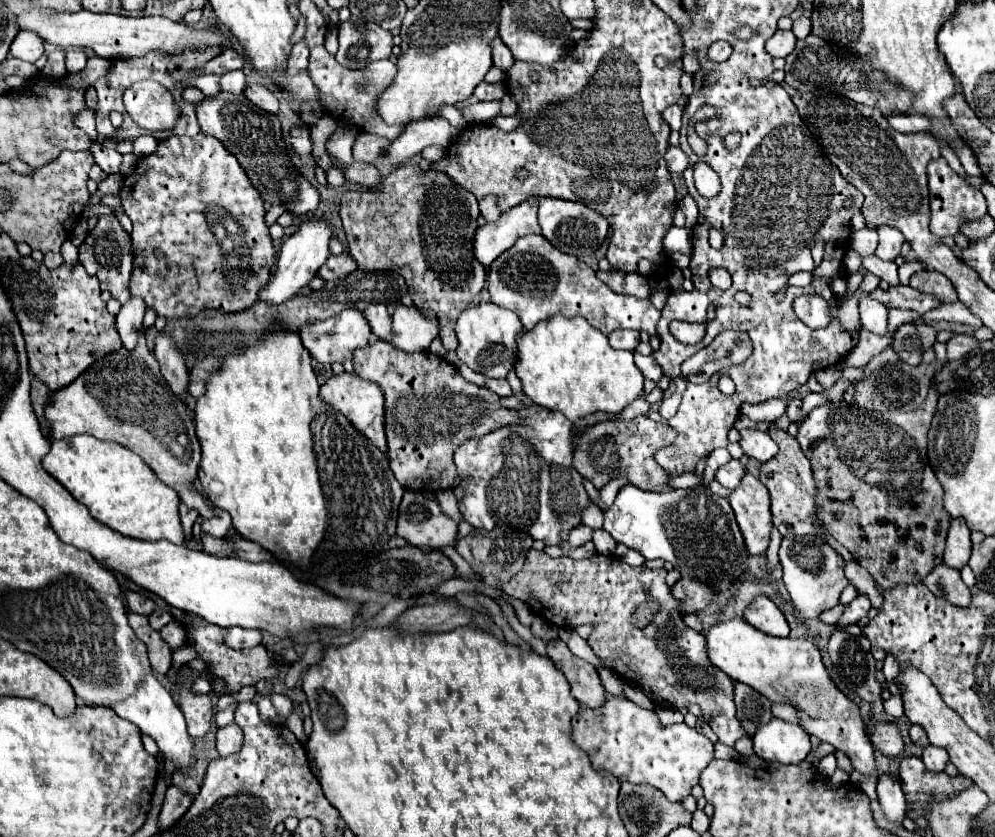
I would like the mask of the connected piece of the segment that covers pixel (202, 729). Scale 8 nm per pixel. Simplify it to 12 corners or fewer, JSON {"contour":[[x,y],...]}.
{"contour":[[181,674],[179,706],[193,738],[209,732],[213,702],[195,694],[195,676]]}

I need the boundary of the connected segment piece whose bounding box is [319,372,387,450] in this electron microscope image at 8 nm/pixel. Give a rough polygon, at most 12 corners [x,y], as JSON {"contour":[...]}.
{"contour":[[357,374],[331,376],[321,398],[377,448],[385,442],[385,398]]}

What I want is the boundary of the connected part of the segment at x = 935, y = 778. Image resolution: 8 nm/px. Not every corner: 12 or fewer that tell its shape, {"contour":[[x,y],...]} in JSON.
{"contour":[[921,758],[901,760],[909,804],[945,798],[973,786],[961,774],[927,770]]}

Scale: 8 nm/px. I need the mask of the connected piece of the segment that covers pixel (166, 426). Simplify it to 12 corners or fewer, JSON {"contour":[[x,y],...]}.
{"contour":[[143,330],[53,392],[53,438],[137,452],[203,518],[193,416]]}

